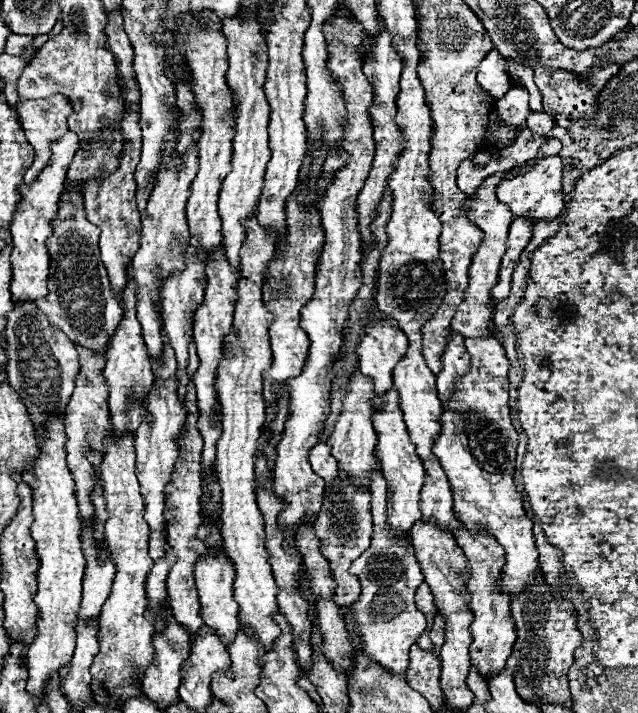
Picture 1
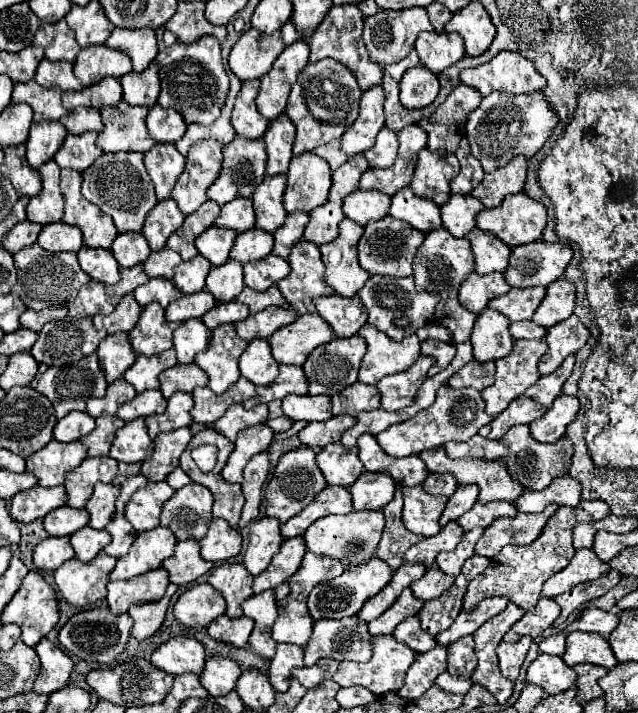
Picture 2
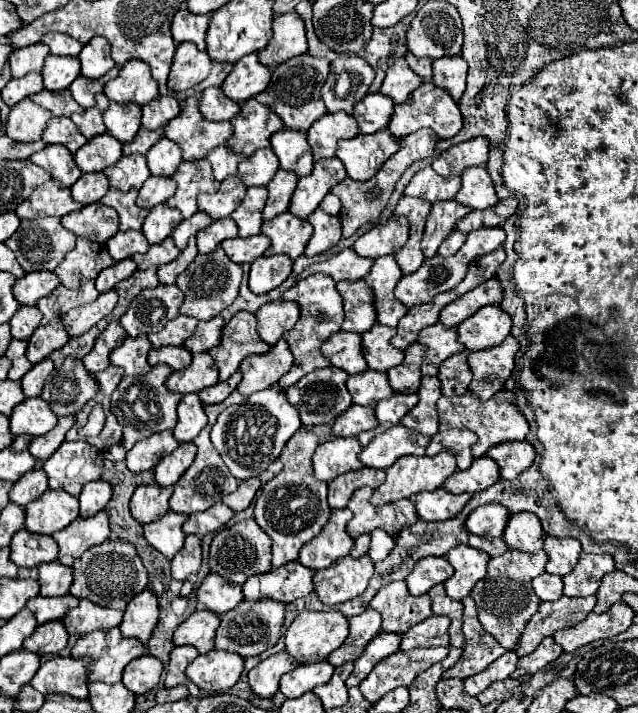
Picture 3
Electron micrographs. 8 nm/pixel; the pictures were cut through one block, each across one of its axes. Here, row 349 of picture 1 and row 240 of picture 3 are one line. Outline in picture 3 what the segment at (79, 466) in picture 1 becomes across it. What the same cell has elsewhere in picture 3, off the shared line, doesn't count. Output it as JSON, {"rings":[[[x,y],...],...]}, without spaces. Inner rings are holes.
{"rings":[[[78,238],[76,248],[64,256],[64,260],[54,270],[54,274],[60,278],[60,284],[64,284],[66,288],[80,290],[82,280],[94,280],[100,270],[112,264],[114,260],[110,258],[104,244]]]}

